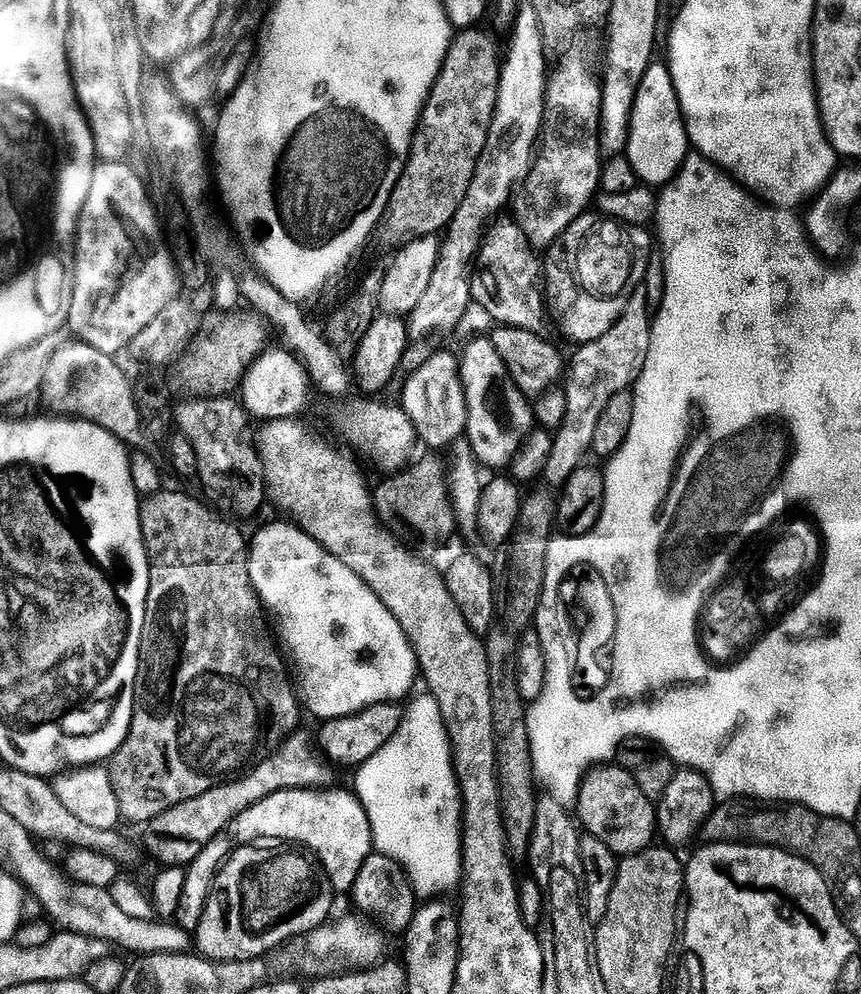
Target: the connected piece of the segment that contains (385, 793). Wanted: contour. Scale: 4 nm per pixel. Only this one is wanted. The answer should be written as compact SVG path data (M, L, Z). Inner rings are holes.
M431 694L423 695L413 702L412 709L410 707L407 709L404 726L400 728L398 734L386 746L382 746L382 750L378 754L374 754L374 758L370 758L366 763L359 765L357 772L360 773L356 776L356 789L354 789L354 792L368 815L368 821L372 827L372 842L375 851L379 855L390 857L397 865L402 864L412 878L413 883L411 882L411 885L417 891L422 890L423 894L426 895L424 897L436 898L441 895L439 892L450 891L455 884L457 887L462 880L462 801L460 798L460 783L456 780L456 767L452 764L452 743L448 741L448 729L444 727L440 707Z

